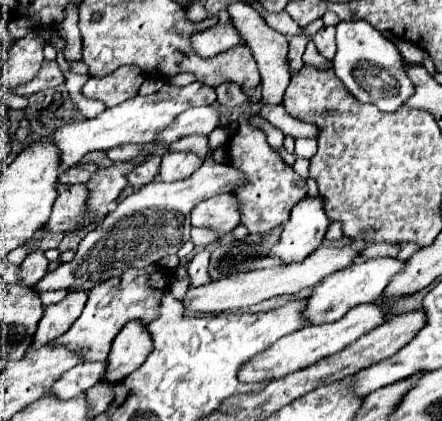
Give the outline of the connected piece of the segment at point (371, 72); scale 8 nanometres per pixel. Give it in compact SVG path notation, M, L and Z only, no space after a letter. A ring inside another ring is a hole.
M340 21L336 25L338 51L332 59L336 77L344 87L360 101L372 103L380 111L398 111L414 95L414 83L406 75L406 61L392 41L388 41L380 31L370 27L366 21Z

